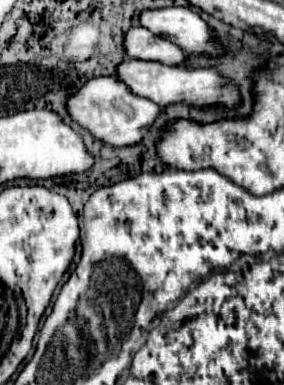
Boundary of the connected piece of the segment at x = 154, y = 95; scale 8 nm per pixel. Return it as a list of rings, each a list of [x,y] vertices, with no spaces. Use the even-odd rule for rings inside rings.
[[[123,60],[115,66],[115,78],[123,82],[135,96],[149,98],[155,104],[167,106],[173,102],[187,102],[195,106],[205,106],[205,104],[225,104],[225,106],[235,106],[239,102],[239,92],[235,86],[231,86],[225,78],[221,78],[215,70],[209,68],[177,68],[177,66],[167,66],[161,62],[145,62],[145,60]]]

